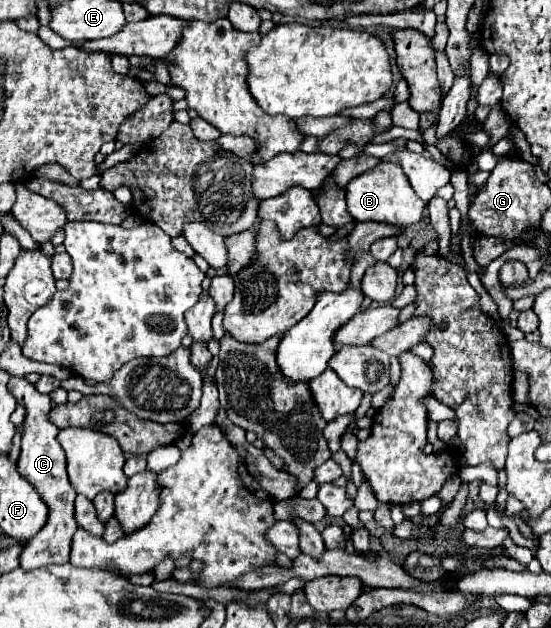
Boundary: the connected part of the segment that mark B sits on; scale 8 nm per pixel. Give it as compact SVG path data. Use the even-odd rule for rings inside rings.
M381 160L375 168L353 178L347 184L345 192L347 192L347 210L355 222L383 222L383 224L407 228L421 220L425 208L425 201L415 194L413 186L403 174L403 168L399 168L399 164L395 162Z

